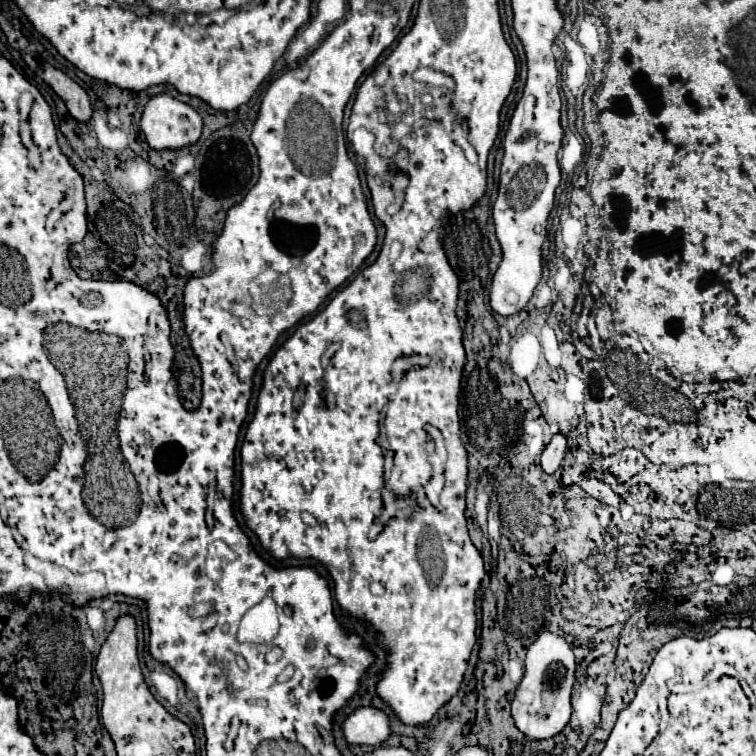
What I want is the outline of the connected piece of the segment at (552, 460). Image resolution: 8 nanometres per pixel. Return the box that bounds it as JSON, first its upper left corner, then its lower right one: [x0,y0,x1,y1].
[540,432,566,474]

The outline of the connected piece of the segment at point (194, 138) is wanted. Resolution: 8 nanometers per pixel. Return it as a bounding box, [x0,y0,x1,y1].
[140,94,202,150]

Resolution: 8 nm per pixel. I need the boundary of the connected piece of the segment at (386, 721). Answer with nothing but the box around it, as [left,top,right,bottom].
[342,708,392,746]

